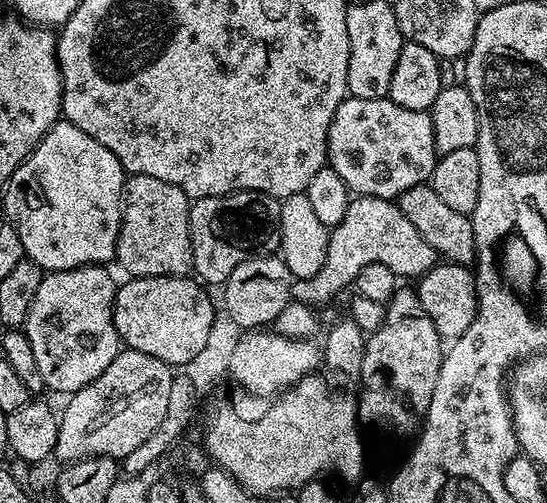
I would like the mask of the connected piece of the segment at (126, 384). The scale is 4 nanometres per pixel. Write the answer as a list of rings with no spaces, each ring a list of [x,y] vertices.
[[[128,348],[122,349],[116,356],[115,360],[111,360],[111,364],[107,364],[107,368],[103,368],[103,372],[99,376],[95,376],[95,380],[91,380],[91,384],[87,384],[83,388],[79,388],[75,393],[68,395],[65,406],[65,411],[60,411],[59,425],[57,427],[57,443],[53,449],[55,458],[61,461],[61,464],[68,464],[70,462],[78,462],[84,458],[115,458],[122,460],[127,457],[129,453],[135,451],[139,444],[143,444],[145,440],[153,432],[159,428],[165,416],[167,416],[167,400],[170,399],[171,382],[174,371],[166,362],[159,360],[155,356],[147,356],[147,352],[139,352],[138,350],[130,350]]]

